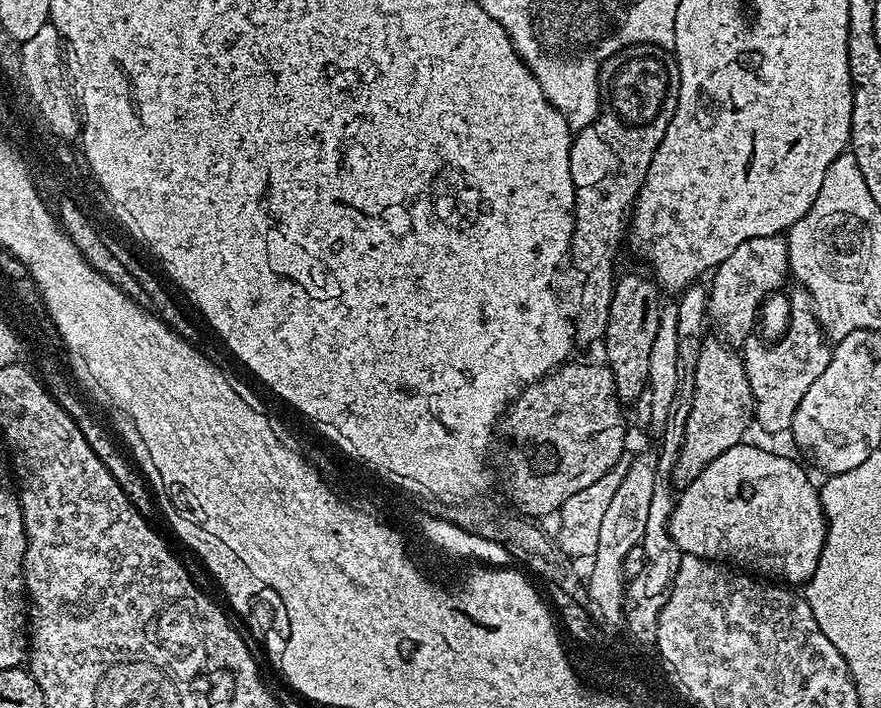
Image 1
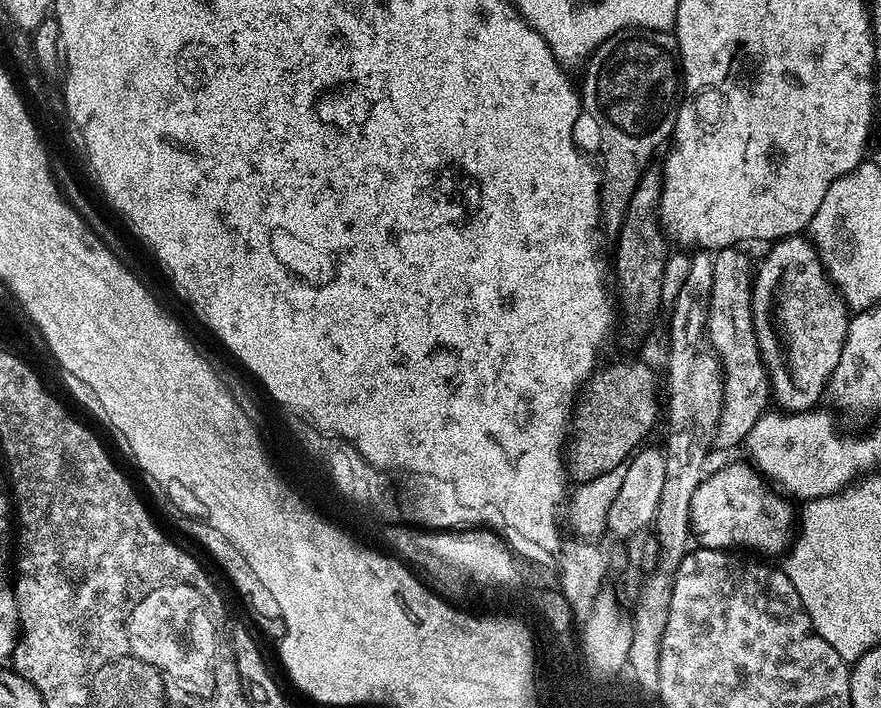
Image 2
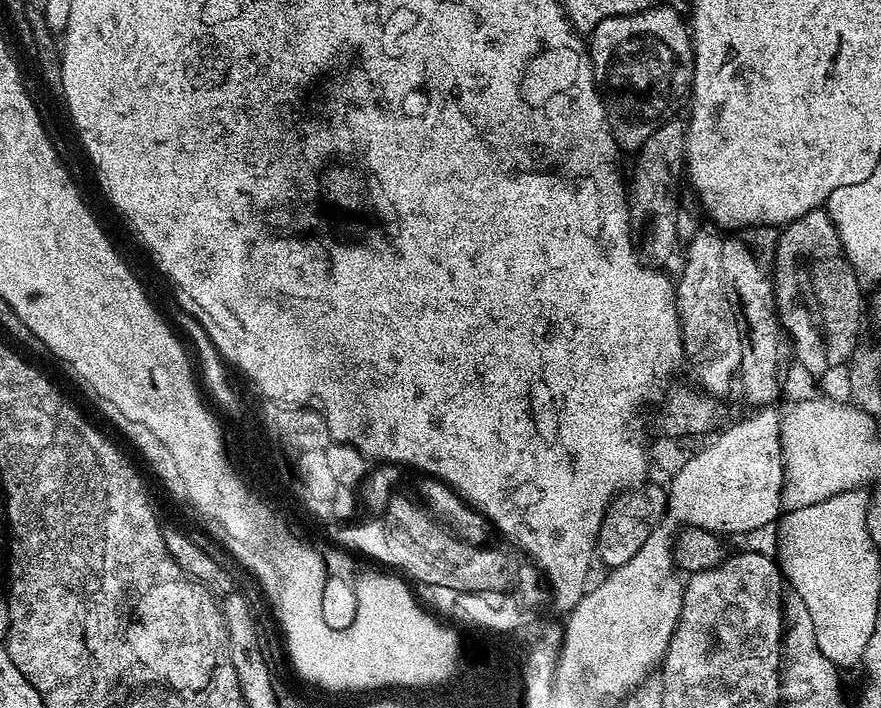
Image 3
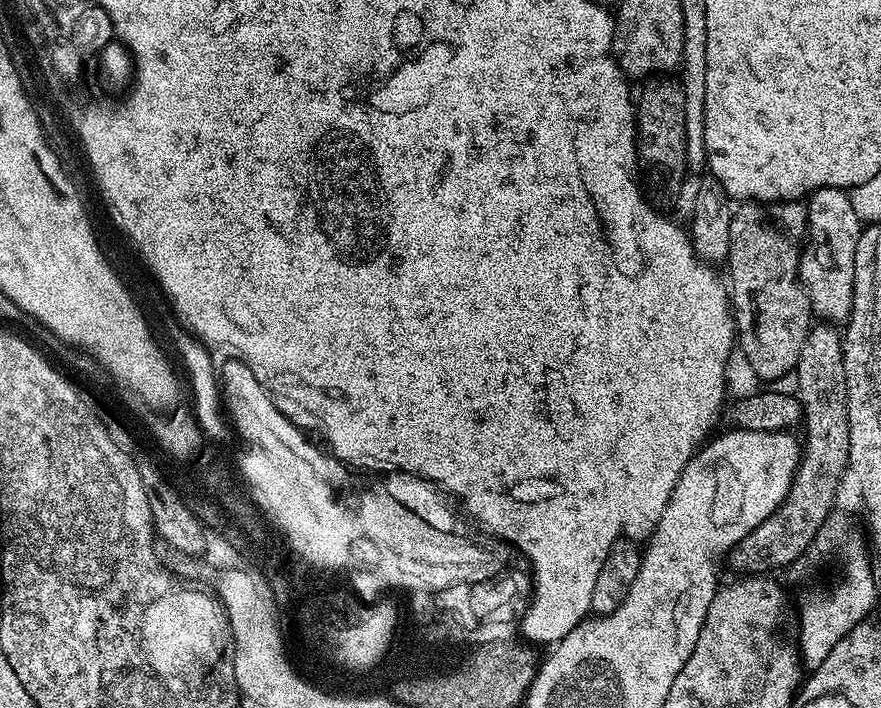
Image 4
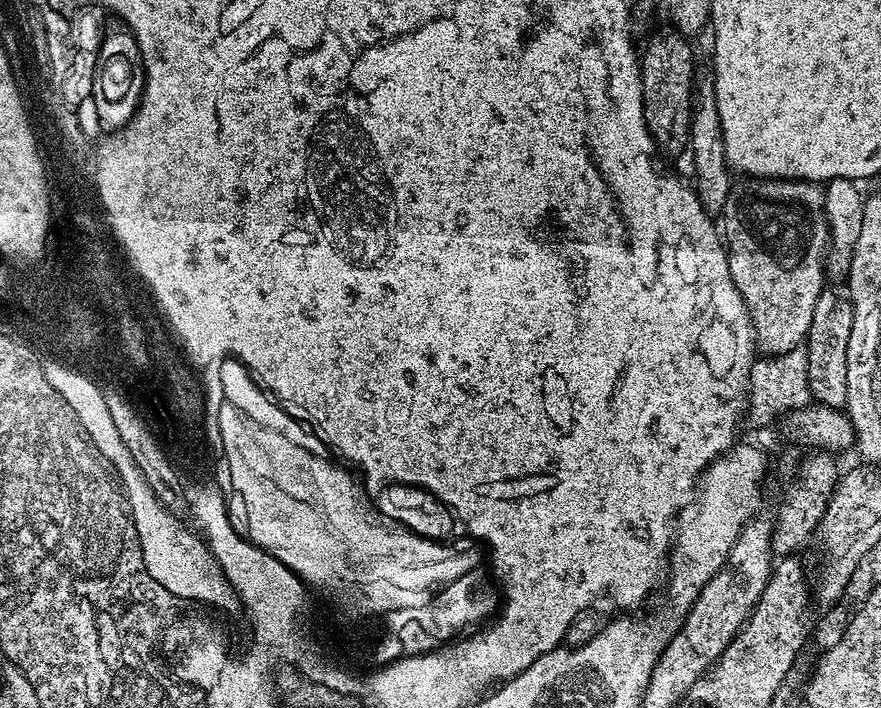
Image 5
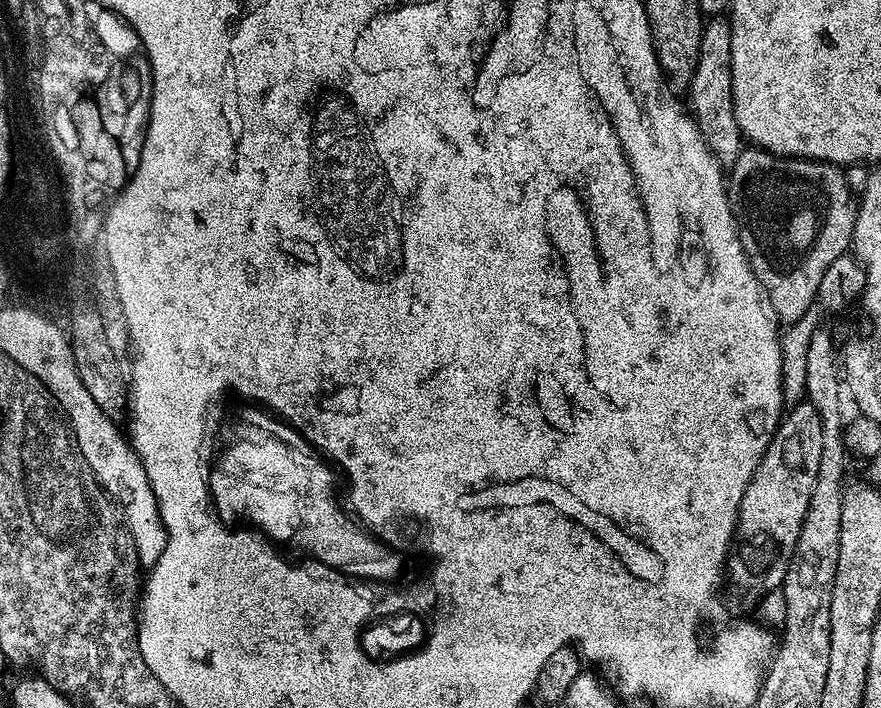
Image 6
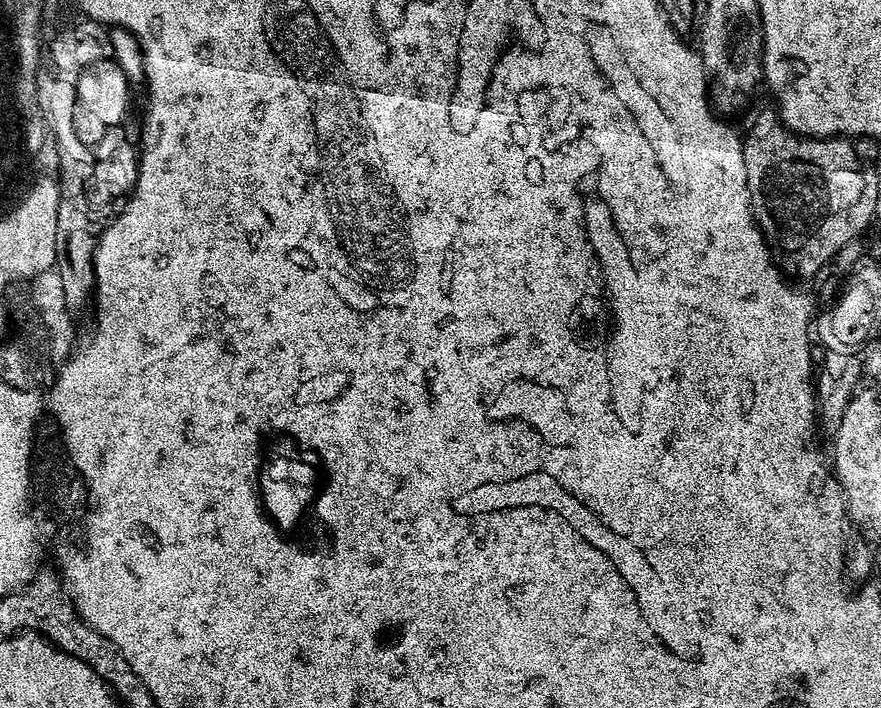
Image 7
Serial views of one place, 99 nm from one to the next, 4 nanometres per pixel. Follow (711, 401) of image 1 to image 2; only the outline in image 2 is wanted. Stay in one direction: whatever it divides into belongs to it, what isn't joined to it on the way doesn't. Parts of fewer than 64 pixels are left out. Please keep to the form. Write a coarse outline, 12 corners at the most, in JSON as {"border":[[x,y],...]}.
{"border":[[712,256],[708,341],[724,367],[715,447],[743,445],[772,384],[752,317],[754,260]]}

